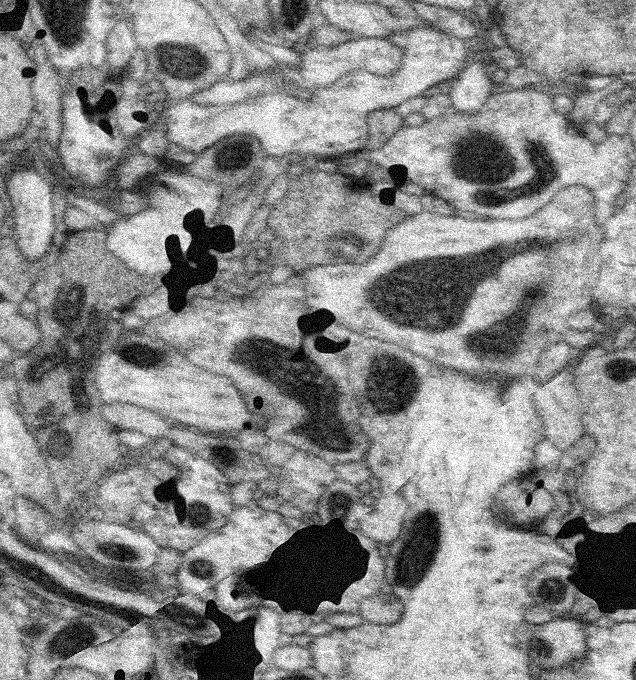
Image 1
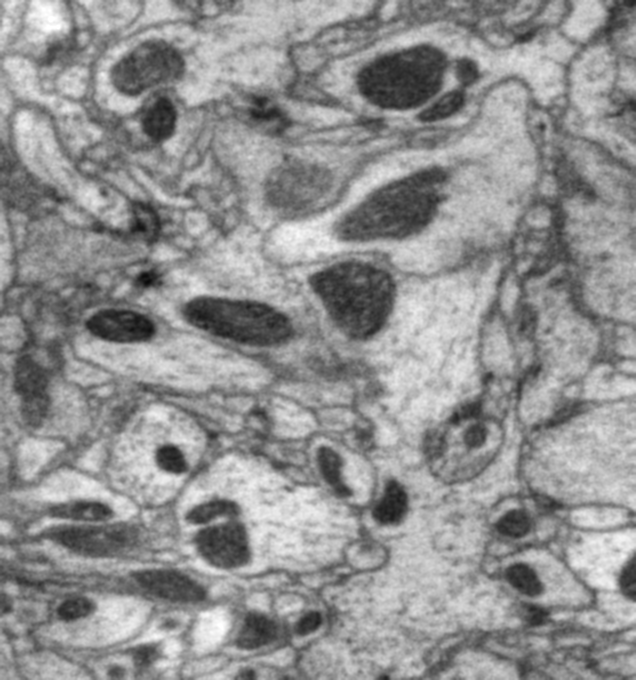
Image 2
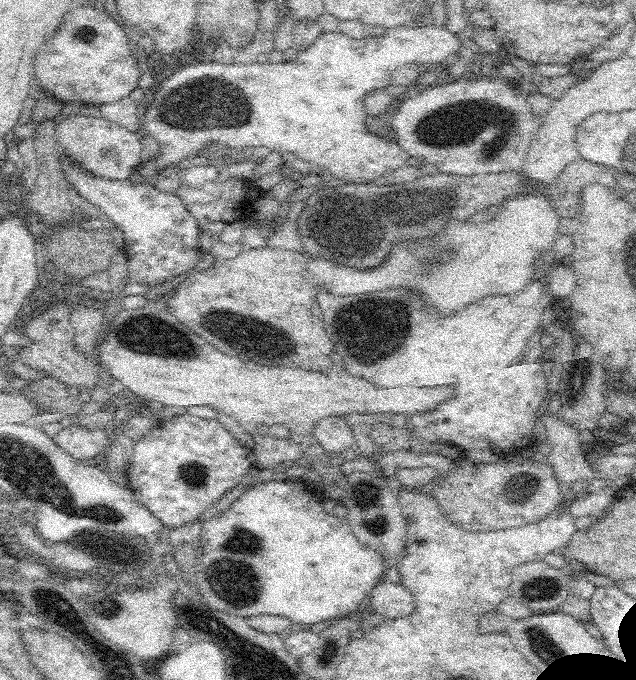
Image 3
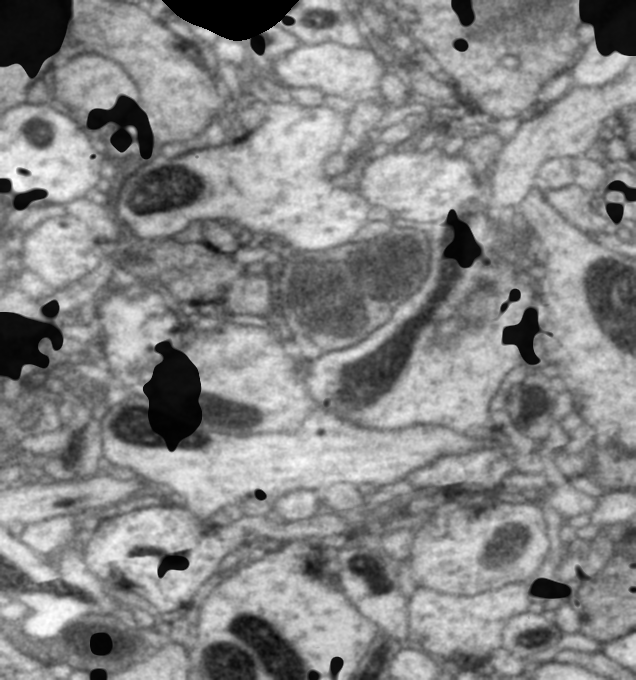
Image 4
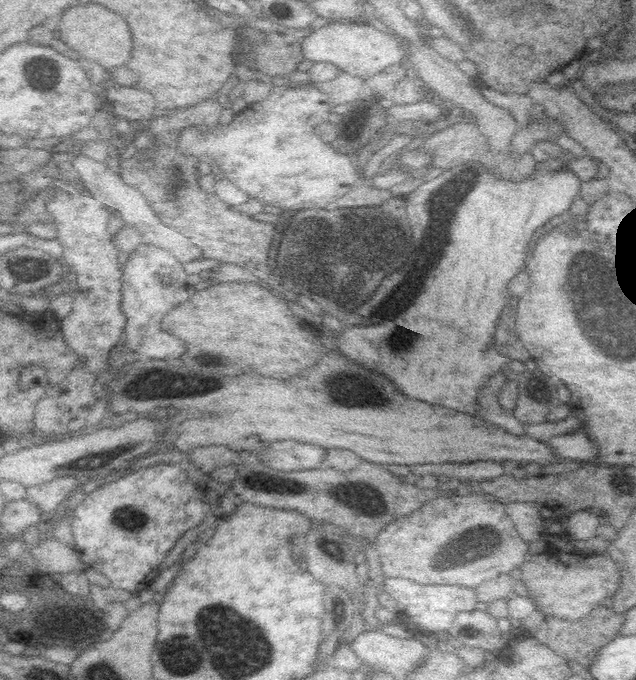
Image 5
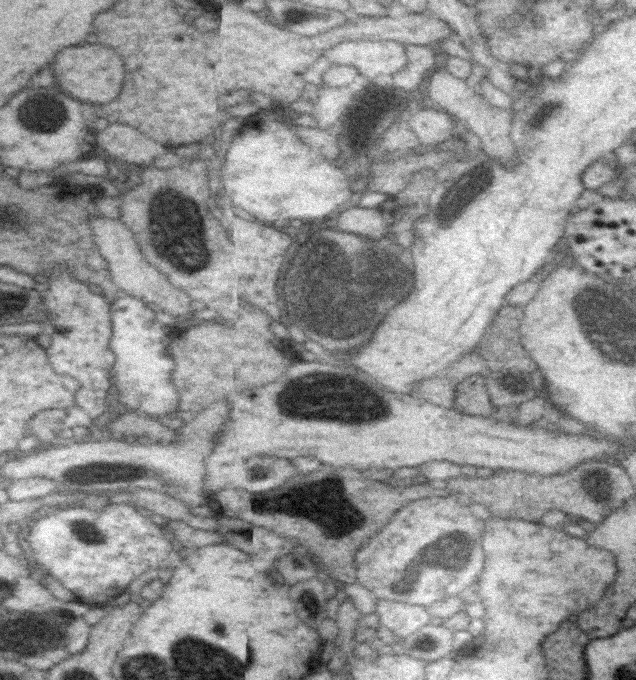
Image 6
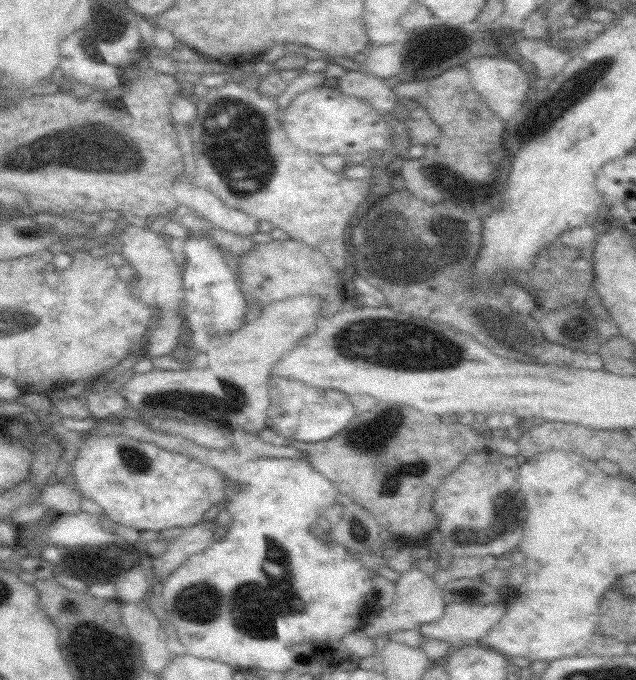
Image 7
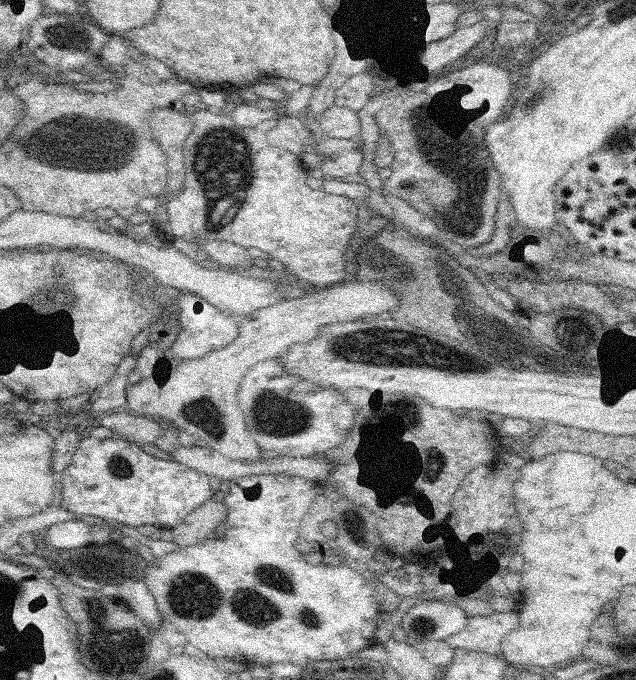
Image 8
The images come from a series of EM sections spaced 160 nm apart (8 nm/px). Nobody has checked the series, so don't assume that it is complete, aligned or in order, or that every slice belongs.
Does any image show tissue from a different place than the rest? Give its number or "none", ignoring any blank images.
none

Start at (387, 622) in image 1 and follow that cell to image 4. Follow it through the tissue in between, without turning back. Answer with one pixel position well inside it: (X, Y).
(412, 668)

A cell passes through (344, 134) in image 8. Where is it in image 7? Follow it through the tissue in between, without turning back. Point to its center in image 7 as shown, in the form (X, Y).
(374, 91)

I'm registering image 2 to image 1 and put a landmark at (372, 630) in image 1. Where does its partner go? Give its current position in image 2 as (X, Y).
(349, 574)

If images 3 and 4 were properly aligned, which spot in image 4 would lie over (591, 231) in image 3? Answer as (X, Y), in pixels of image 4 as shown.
(559, 273)

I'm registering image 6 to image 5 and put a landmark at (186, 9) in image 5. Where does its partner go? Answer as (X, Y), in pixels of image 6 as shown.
(184, 45)

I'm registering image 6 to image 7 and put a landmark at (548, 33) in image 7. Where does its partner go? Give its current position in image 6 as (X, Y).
(486, 82)

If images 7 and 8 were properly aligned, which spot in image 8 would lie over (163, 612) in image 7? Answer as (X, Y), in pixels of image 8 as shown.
(165, 608)

